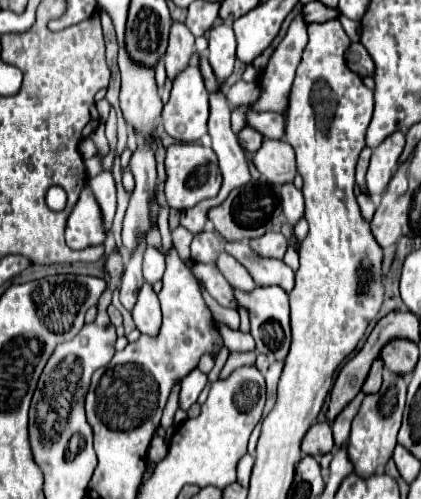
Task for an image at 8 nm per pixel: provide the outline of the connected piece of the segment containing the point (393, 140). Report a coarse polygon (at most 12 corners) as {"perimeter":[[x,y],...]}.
{"perimeter":[[394,132],[370,158],[366,188],[380,198],[396,172],[404,134]]}

